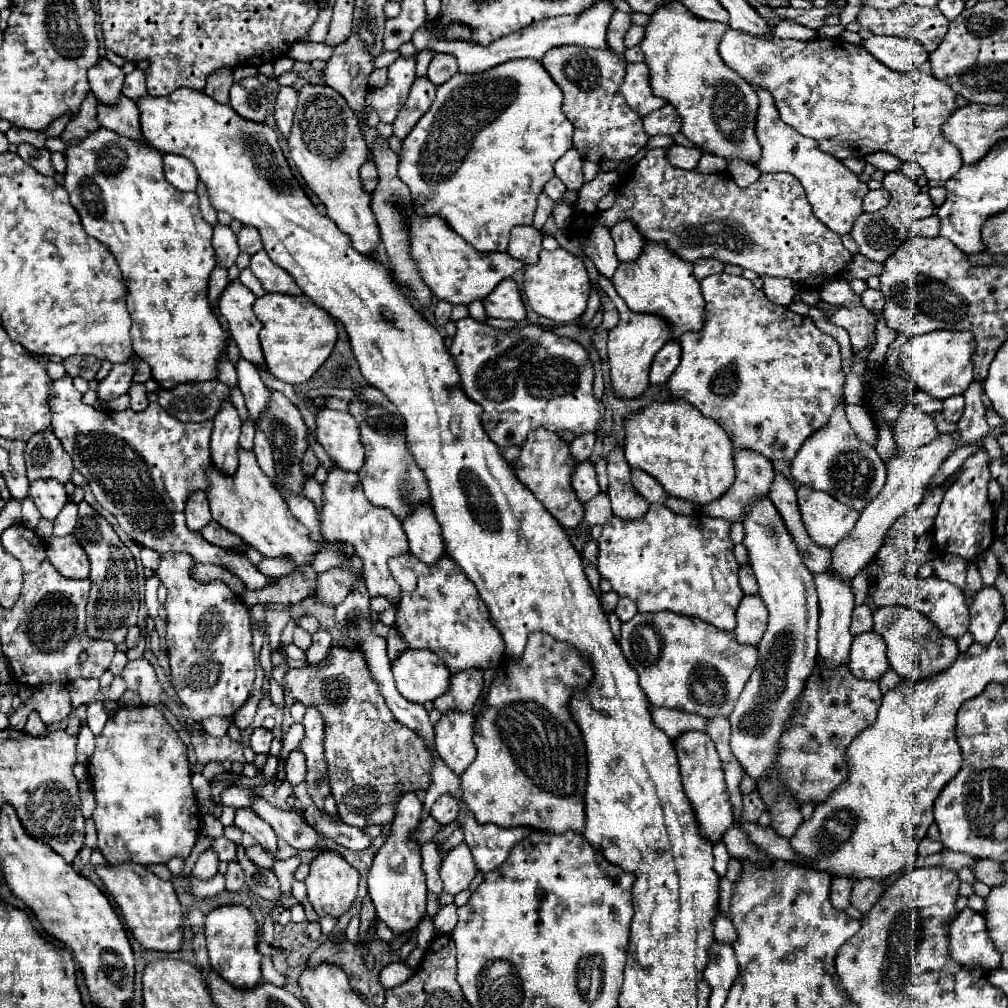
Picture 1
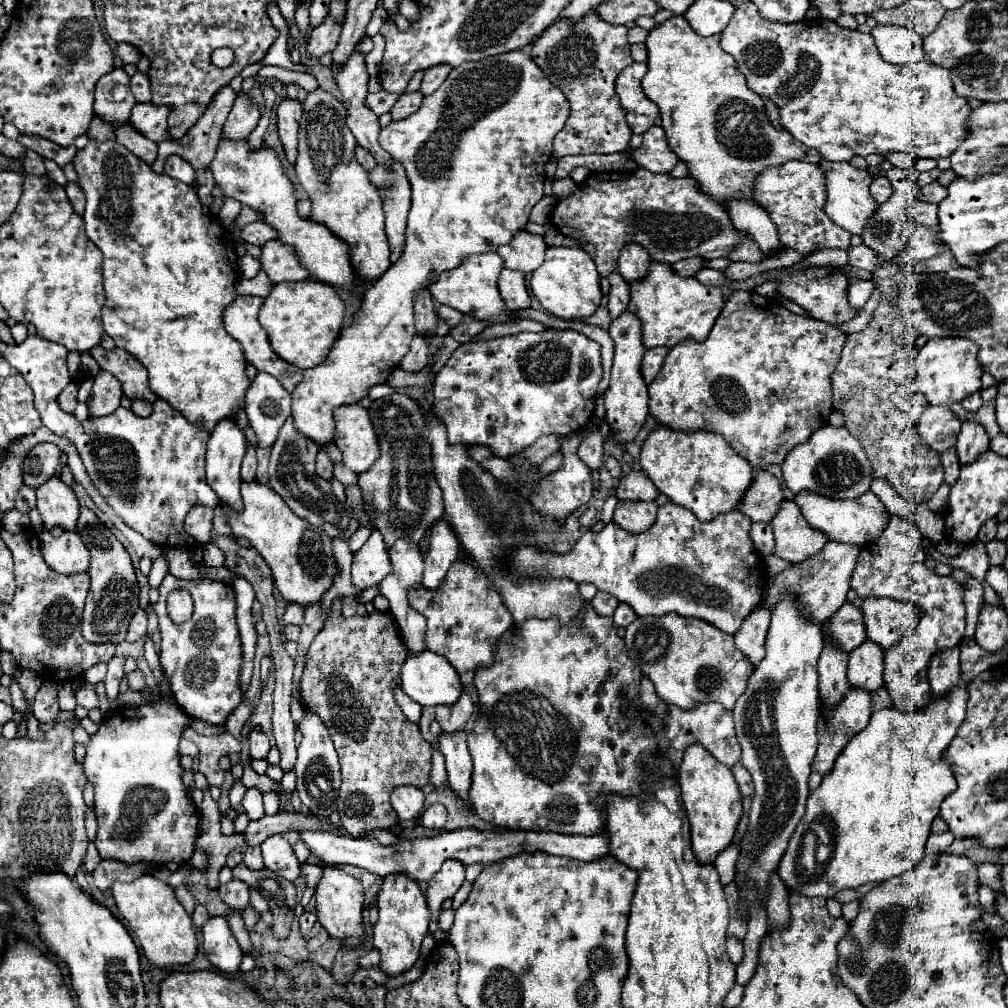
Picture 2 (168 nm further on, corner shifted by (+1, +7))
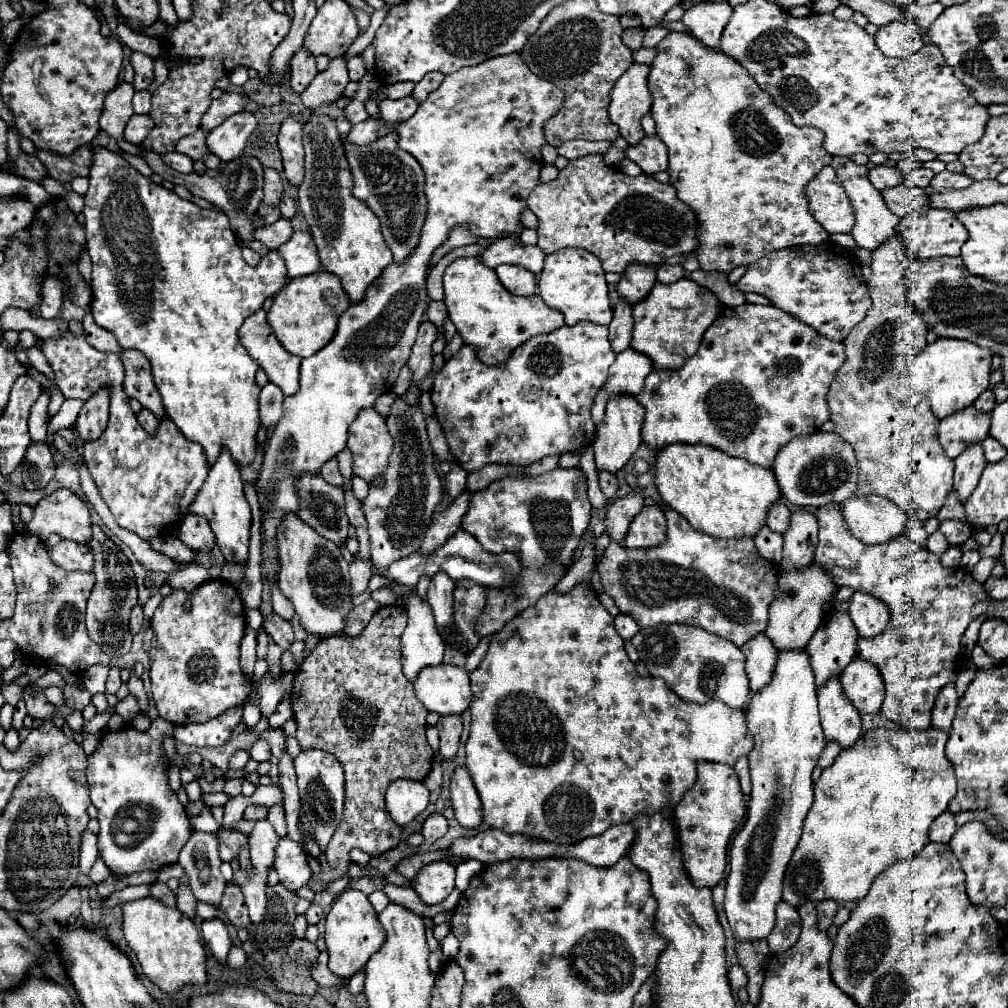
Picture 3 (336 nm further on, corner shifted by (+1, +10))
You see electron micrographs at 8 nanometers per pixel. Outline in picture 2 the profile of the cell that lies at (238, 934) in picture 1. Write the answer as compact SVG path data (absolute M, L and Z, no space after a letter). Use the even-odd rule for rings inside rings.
M224 916L210 918L202 928L202 938L204 938L204 942L202 942L204 954L212 966L222 970L224 974L238 972L240 960L244 954L236 942L234 934L230 932L230 926Z

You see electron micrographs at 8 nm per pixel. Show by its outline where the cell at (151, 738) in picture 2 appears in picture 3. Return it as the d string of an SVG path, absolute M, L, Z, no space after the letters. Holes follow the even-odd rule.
M156 717L148 731L138 731L134 727L124 727L118 731L106 731L98 741L92 755L88 755L88 785L90 799L98 809L100 833L98 833L98 849L104 863L116 875L132 875L138 871L158 871L164 865L176 863L180 849L192 835L192 827L188 821L188 813L184 805L178 801L176 793L168 785L168 765L164 761L164 737L174 735L176 725Z

